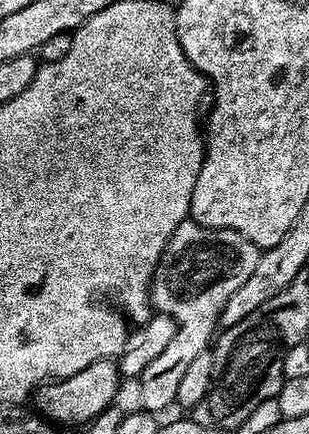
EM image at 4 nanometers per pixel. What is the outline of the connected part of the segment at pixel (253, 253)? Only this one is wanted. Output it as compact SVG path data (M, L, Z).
M191 220L174 228L160 257L160 264L153 272L150 302L159 313L174 319L176 335L170 344L166 344L162 356L150 360L150 368L140 373L140 402L145 411L157 412L175 403L178 383L190 360L209 349L226 300L230 300L230 295L246 284L250 272L254 272L254 264L258 264L259 255L260 250L255 244L233 230L215 230Z

